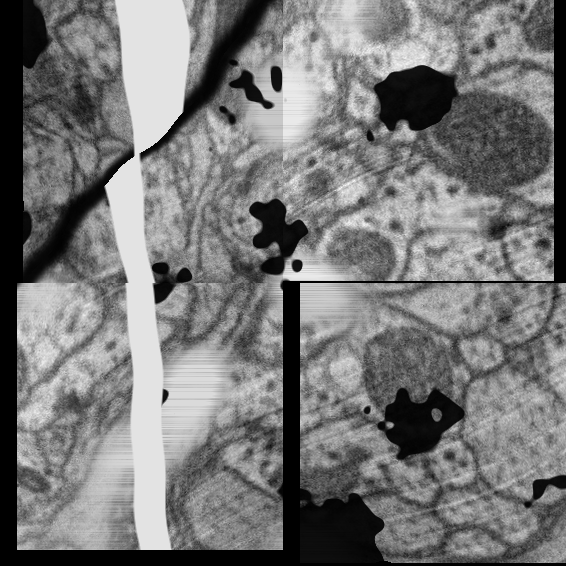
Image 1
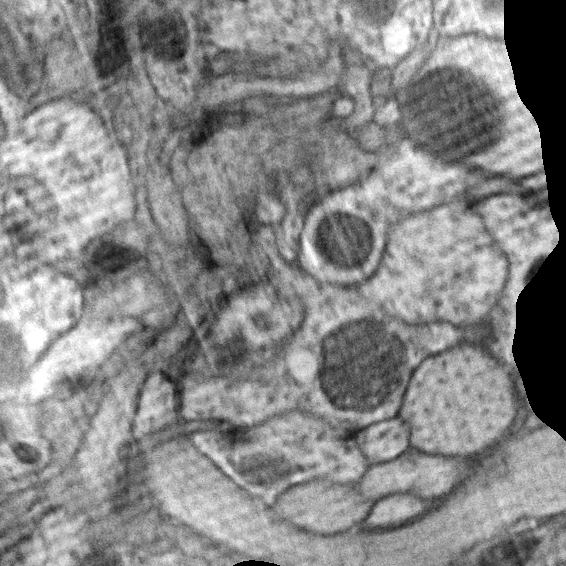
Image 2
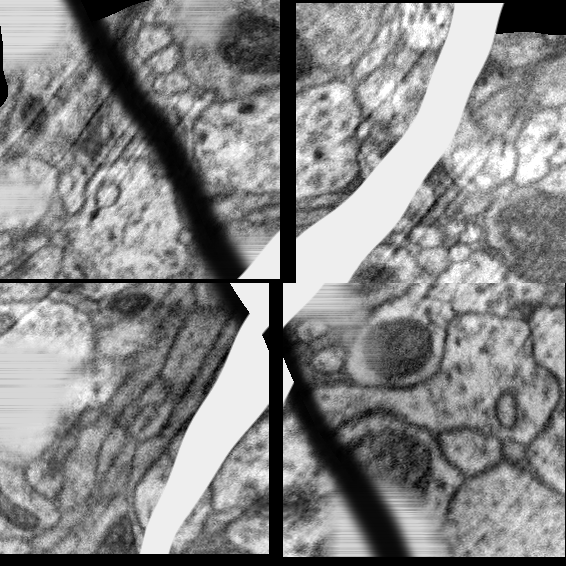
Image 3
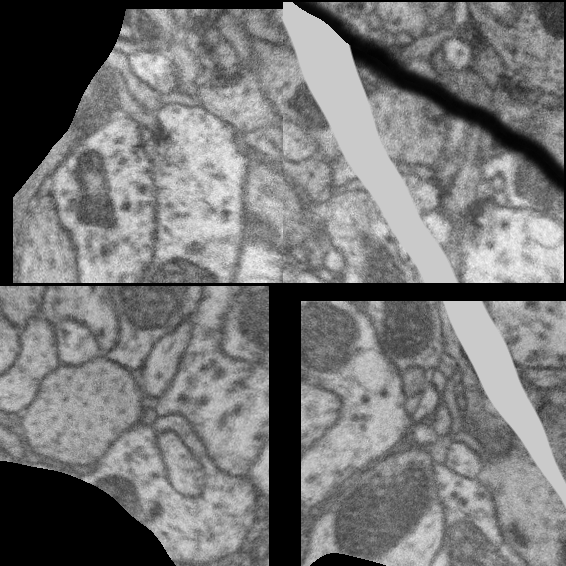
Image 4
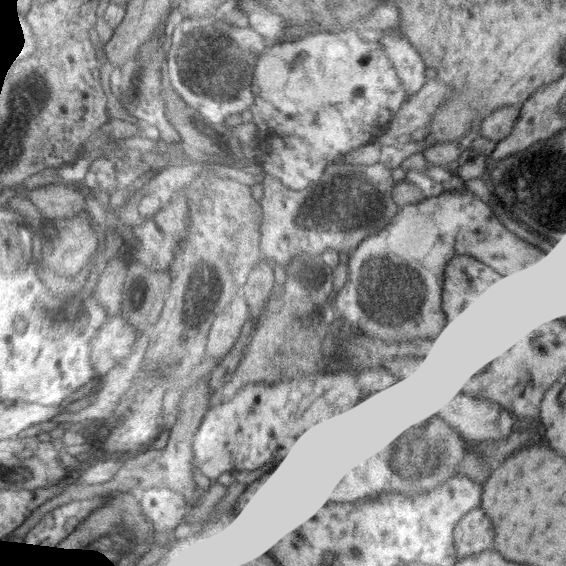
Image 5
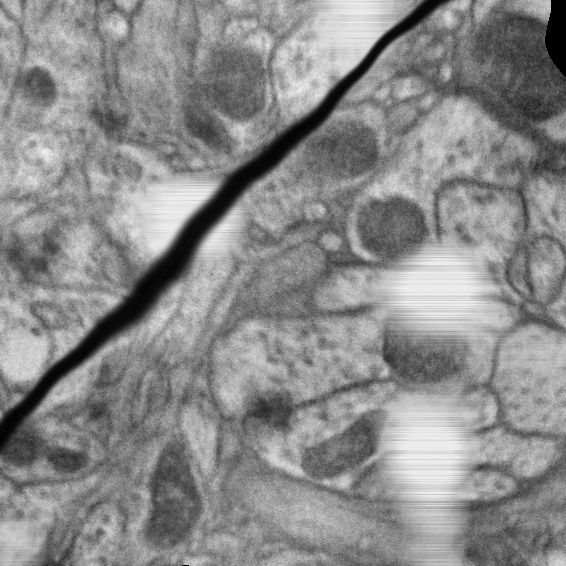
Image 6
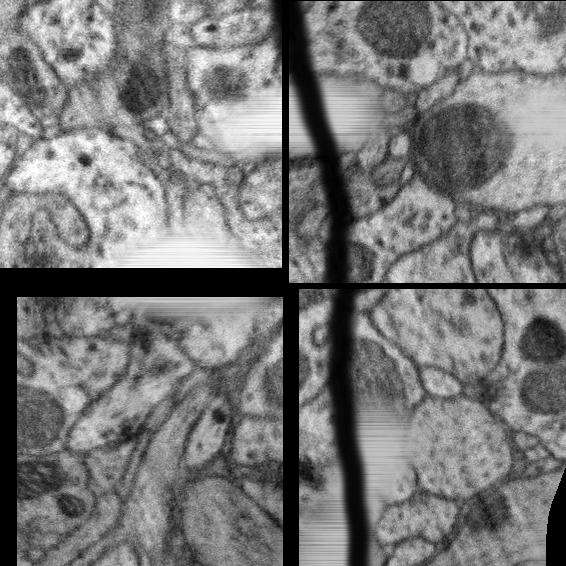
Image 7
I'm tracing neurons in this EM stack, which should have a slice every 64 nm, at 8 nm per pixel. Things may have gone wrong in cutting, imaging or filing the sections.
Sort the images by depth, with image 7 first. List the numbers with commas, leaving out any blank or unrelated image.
7, 2, 1, 3, 6, 4, 5

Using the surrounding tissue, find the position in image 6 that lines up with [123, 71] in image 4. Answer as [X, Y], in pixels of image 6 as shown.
[221, 482]

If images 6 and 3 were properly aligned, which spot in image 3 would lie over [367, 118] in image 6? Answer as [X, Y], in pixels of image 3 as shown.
[389, 259]

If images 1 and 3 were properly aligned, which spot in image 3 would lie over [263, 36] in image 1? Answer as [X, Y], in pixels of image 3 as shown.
[205, 91]

